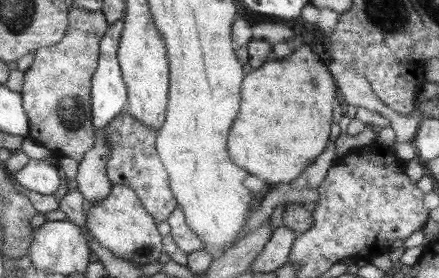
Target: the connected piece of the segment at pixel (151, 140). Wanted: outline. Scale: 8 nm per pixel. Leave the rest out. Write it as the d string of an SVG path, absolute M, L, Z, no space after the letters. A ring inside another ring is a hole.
M122 112L106 125L102 133L110 146L110 159L106 164L106 175L112 185L126 185L139 196L143 207L156 223L167 221L178 208L174 194L170 191L169 177L156 150L157 132L146 127L128 112Z

